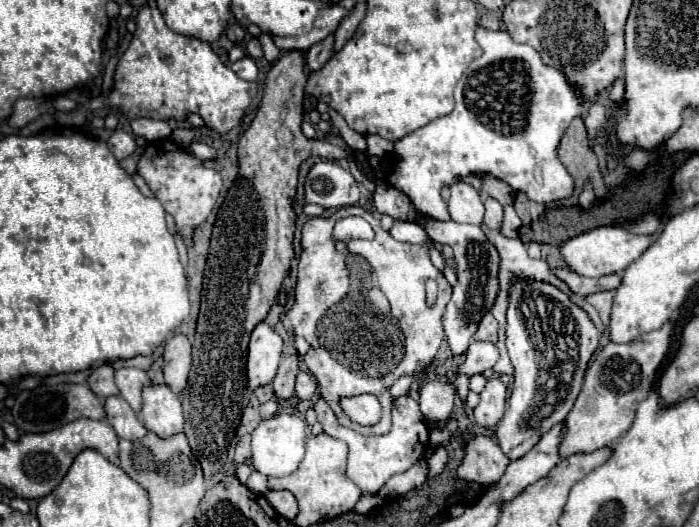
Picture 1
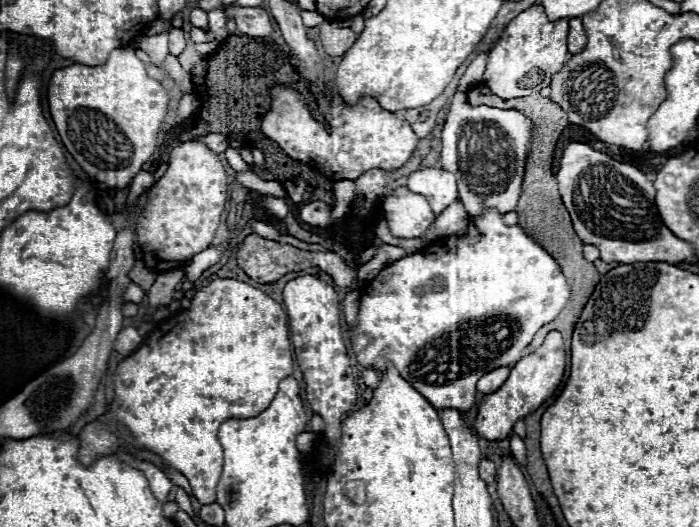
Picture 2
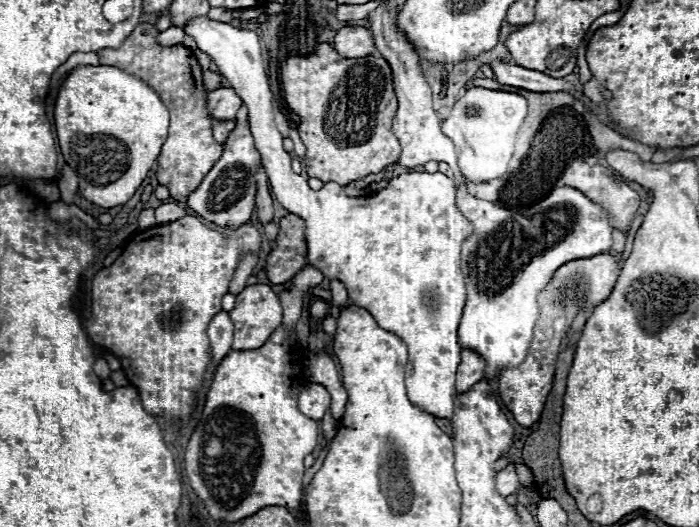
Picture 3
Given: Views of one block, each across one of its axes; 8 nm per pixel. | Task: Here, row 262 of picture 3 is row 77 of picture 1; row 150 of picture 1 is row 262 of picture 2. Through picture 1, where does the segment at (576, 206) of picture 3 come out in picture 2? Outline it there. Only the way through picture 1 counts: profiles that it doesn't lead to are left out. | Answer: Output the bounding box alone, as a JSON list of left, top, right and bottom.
[350,210,570,410]

